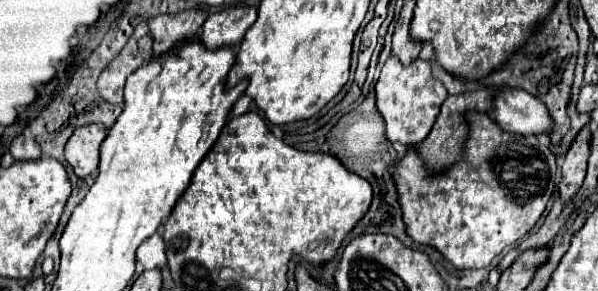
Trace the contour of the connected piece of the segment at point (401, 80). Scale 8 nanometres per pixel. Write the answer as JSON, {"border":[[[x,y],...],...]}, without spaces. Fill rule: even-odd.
{"border":[[[390,55],[382,67],[380,79],[376,81],[376,107],[386,121],[386,135],[392,143],[422,143],[428,137],[446,97],[448,91],[444,89],[444,85],[432,77],[430,61],[424,61],[420,57],[410,65],[402,65],[396,55]]]}

